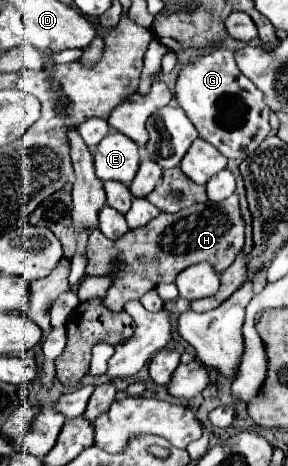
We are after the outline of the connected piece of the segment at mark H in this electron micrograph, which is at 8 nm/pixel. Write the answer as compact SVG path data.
M231 194L225 202L205 202L205 204L193 204L185 210L179 210L175 214L159 214L151 224L145 224L143 228L129 230L123 234L119 240L109 240L103 236L101 230L93 230L89 236L87 244L87 274L91 276L107 276L111 274L113 282L107 292L107 308L109 310L123 310L123 304L127 300L139 300L145 292L153 290L159 282L173 282L181 270L187 266L199 264L199 262L209 262L219 274L235 260L235 256L241 252L245 240L245 222L243 214L239 210L239 196Z

